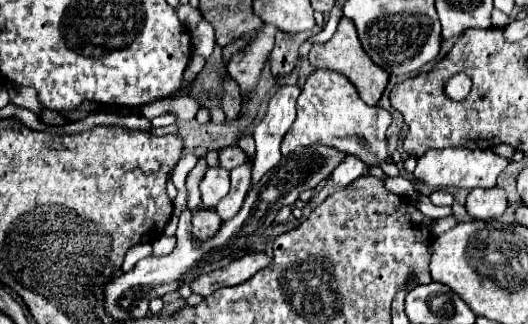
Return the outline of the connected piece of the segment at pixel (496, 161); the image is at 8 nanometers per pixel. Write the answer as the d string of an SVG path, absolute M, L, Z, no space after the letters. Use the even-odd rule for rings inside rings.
M442 148L442 150L428 150L424 154L424 158L418 158L416 170L414 170L414 178L418 182L428 184L430 188L450 188L450 186L458 186L458 188L492 188L496 186L496 178L498 174L508 166L506 158L500 158L498 154L494 154L490 148L488 150L480 150L480 148Z

